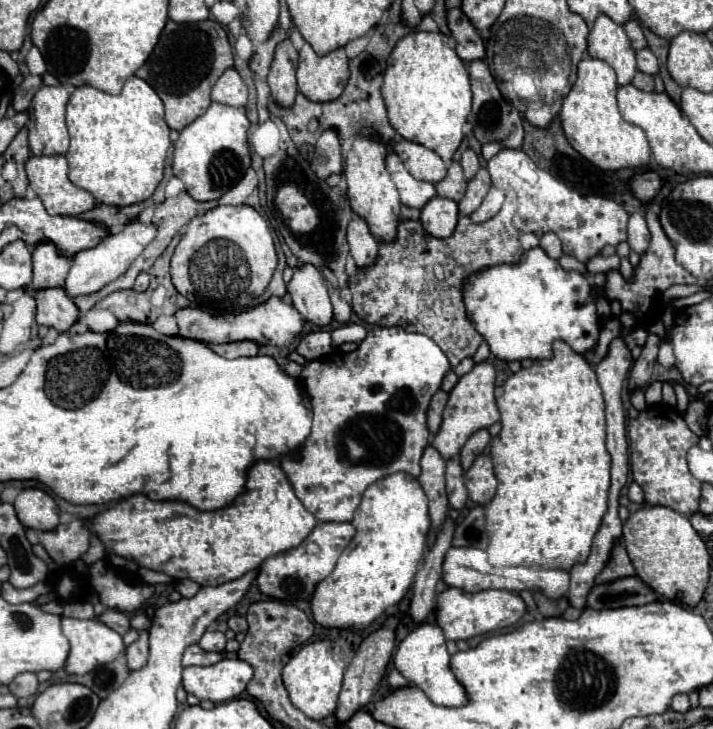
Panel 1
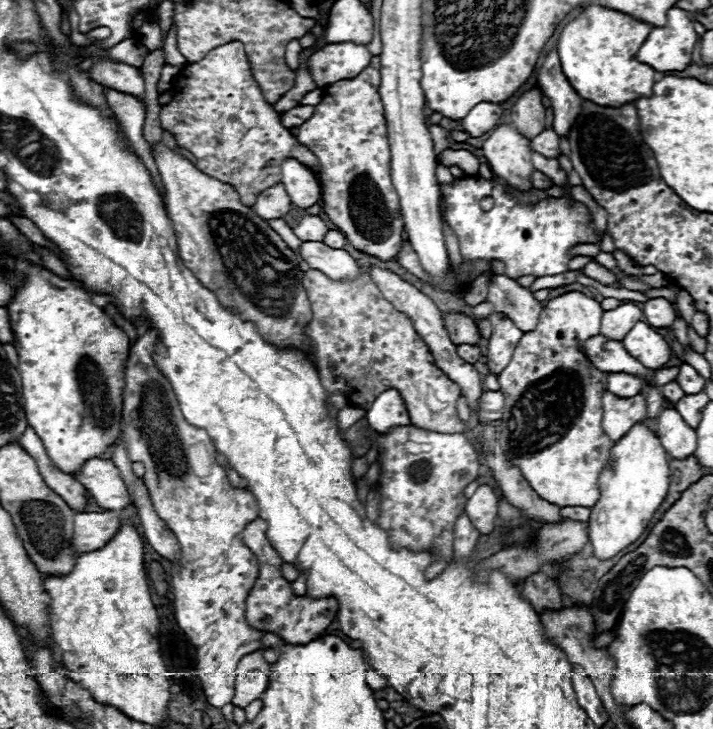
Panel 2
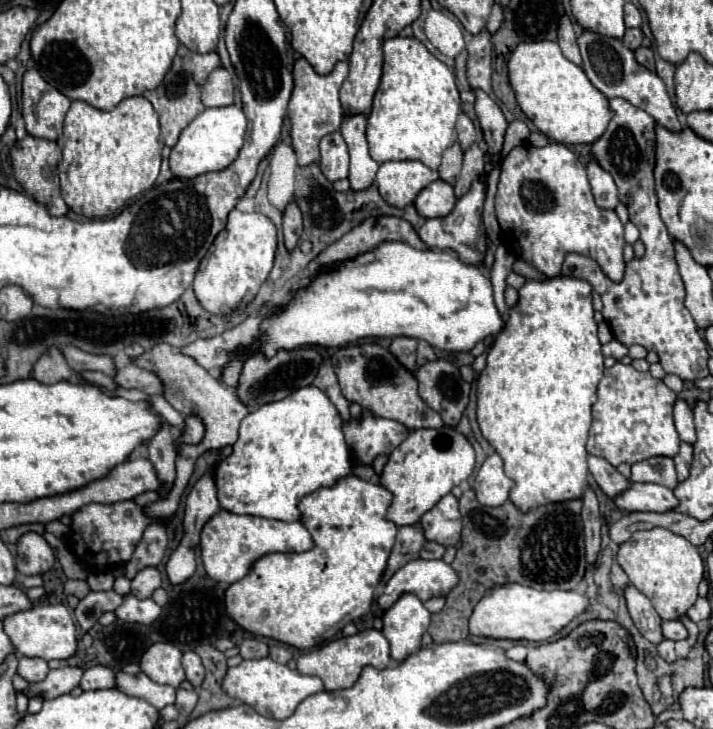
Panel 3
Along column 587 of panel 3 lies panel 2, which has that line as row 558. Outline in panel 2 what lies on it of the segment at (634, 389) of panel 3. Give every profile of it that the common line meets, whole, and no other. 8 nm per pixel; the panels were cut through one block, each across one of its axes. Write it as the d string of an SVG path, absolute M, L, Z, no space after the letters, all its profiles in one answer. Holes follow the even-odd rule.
M400 426L390 430L388 434L372 434L372 440L380 440L380 462L382 462L382 474L380 474L380 488L382 488L382 502L380 502L380 518L378 524L388 532L394 546L406 546L412 550L428 548L432 544L438 546L438 552L444 556L444 560L450 560L452 556L452 526L460 510L466 506L464 498L464 486L472 482L478 476L480 460L478 450L470 442L466 434L442 434L442 432L430 432L416 426ZM406 442L424 442L430 446L428 452L410 454L406 452Z

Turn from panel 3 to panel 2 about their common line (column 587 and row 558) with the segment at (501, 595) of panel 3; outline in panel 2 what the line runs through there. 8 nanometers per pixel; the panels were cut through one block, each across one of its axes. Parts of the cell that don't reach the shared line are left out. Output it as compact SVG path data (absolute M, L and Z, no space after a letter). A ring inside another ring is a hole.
M634 424L612 448L608 468L600 476L600 498L588 520L588 536L594 546L594 556L598 560L608 560L636 542L644 534L658 506L664 502L668 486L670 470L666 450L648 426Z

